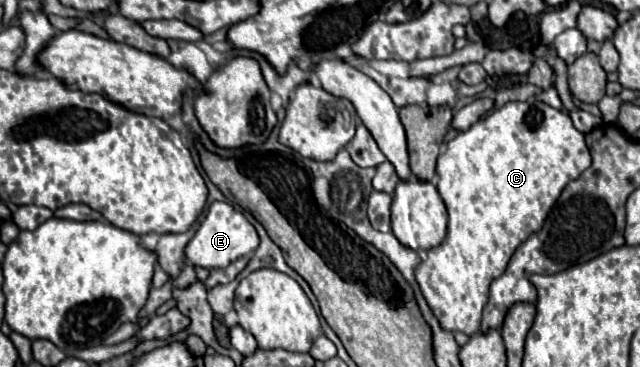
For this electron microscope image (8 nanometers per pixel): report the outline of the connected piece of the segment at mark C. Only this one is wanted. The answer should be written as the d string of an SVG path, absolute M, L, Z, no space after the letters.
M536 100L508 102L448 142L446 152L438 156L436 164L440 178L438 192L448 208L448 234L440 246L428 250L426 260L416 268L422 294L444 330L464 332L468 336L480 332L490 282L504 274L520 242L540 230L564 186L576 180L590 164L592 156L584 134L574 128L570 116Z

